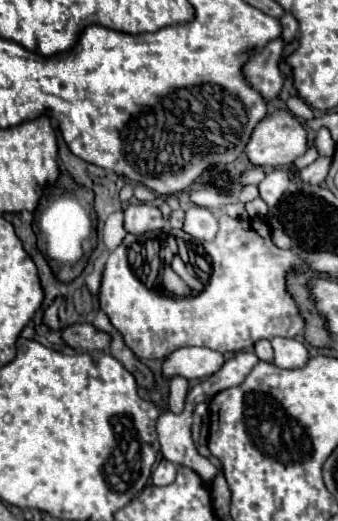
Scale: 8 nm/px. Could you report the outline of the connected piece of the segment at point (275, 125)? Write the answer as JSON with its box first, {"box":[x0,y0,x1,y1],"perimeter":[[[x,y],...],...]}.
{"box":[246,110,308,168],"perimeter":[[[276,110],[274,114],[262,118],[248,144],[246,144],[246,156],[254,166],[264,166],[264,168],[282,168],[292,164],[296,158],[300,158],[308,148],[308,132],[300,124],[296,116],[292,116],[288,110]]]}

